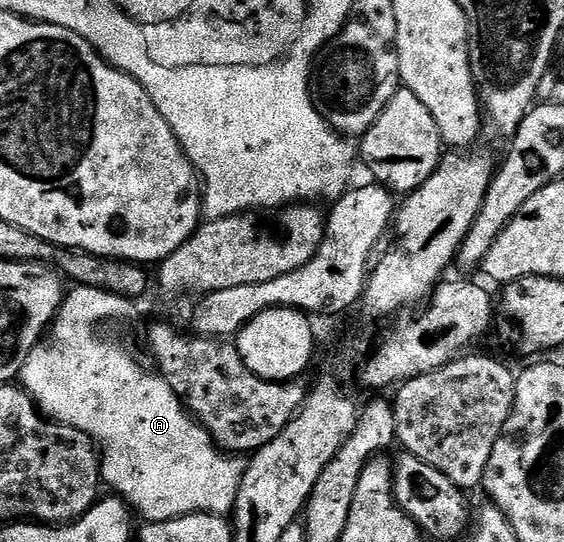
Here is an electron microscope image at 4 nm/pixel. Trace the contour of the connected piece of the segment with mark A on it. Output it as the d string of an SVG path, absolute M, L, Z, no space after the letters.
M78 284L70 287L64 300L61 302L60 308L57 310L57 319L51 325L51 335L48 337L49 348L47 343L42 342L36 344L31 350L31 354L27 358L27 362L23 362L21 367L21 375L19 377L20 387L29 393L37 409L41 415L52 420L55 424L63 426L71 426L75 430L79 430L83 434L87 434L89 439L99 449L99 459L101 462L101 481L108 488L113 488L116 495L119 495L130 507L148 523L155 521L167 521L171 518L183 517L191 513L211 513L213 515L228 515L238 498L239 486L242 484L242 476L245 473L247 462L244 457L237 454L222 453L214 441L210 438L210 434L200 421L194 419L192 413L185 407L184 401L178 398L175 390L166 380L157 372L145 370L144 366L138 362L134 354L119 341L113 339L109 332L105 332L104 325L113 324L125 319L131 312L132 301L126 296L119 296L111 291L101 288L92 288L90 285Z

